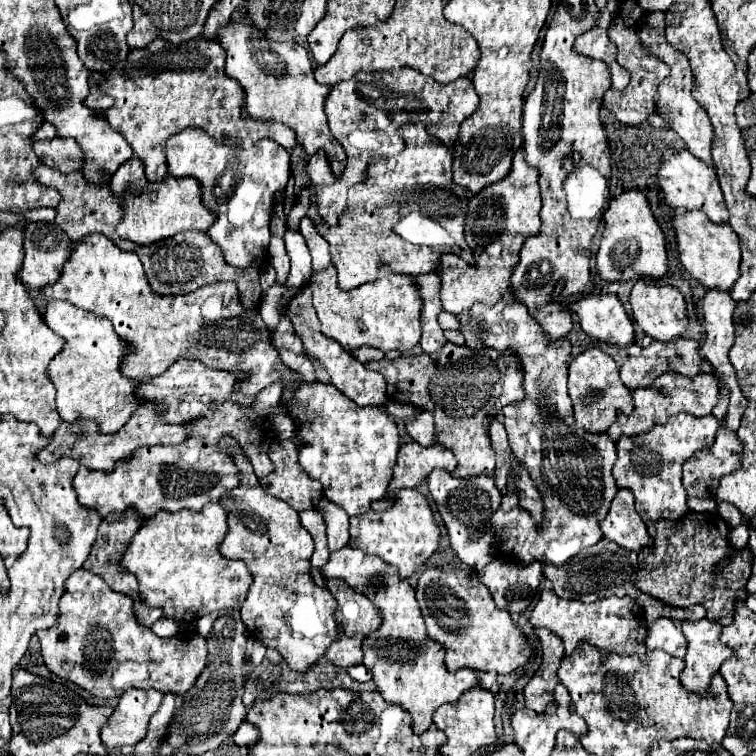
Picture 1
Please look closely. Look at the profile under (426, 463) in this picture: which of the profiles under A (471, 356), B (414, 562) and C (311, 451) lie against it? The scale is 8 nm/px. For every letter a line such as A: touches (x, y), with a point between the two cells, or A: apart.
A: touches (453, 453)
B: touches (405, 488)
C: touches (392, 469)

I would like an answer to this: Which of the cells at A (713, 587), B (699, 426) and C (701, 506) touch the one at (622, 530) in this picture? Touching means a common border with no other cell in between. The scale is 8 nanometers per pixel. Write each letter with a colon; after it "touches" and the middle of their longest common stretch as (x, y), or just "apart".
A: touches (649, 537)
B: touches (634, 503)
C: apart

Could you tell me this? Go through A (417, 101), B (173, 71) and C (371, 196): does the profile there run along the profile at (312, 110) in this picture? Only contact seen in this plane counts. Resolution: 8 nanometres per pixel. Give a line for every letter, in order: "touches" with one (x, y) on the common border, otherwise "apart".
A: touches (334, 138)
B: touches (243, 97)
C: apart

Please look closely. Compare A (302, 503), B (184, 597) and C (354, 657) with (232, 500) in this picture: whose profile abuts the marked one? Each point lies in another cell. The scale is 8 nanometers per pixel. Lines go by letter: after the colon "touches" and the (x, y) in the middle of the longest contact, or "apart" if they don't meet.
A: touches (276, 497)
B: touches (231, 558)
C: touches (335, 618)

